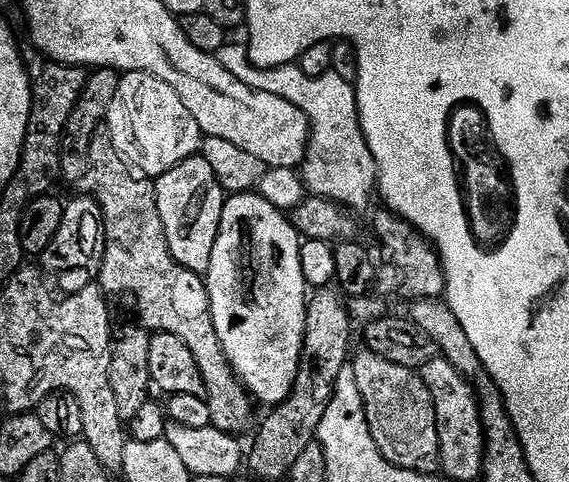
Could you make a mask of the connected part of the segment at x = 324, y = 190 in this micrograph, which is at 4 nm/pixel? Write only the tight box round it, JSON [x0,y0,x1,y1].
[215,41,378,213]

